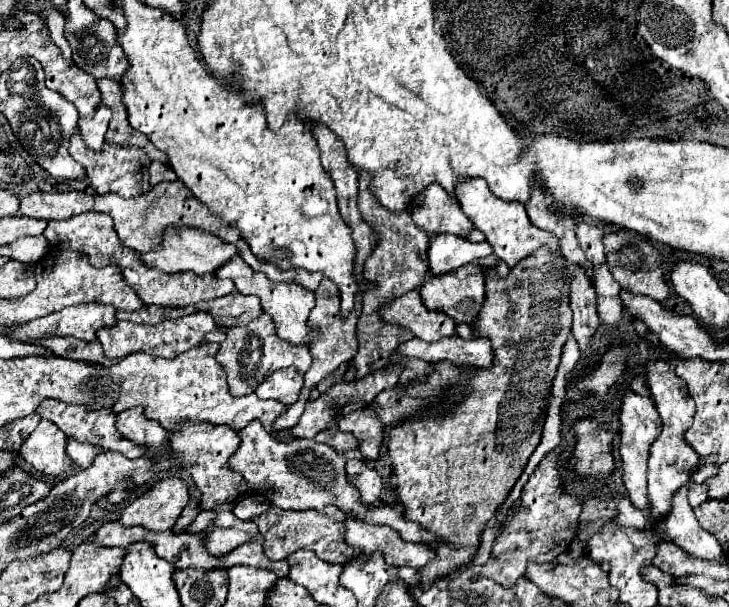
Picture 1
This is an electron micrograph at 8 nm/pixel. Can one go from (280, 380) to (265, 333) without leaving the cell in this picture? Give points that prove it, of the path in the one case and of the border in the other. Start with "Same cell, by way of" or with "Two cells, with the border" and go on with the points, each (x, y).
Two cells, with the border (254, 392), (275, 371), (294, 367), (297, 371), (304, 374)

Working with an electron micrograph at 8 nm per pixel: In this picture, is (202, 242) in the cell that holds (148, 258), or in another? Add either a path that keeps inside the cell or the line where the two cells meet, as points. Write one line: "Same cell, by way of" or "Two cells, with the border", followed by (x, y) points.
Same cell, by way of (174, 253)

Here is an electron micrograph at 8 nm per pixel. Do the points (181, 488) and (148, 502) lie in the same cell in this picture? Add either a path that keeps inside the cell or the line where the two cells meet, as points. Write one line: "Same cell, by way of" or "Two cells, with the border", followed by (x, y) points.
Same cell, by way of (165, 491)

